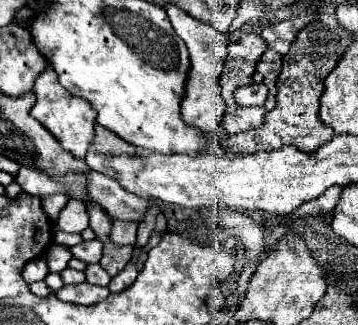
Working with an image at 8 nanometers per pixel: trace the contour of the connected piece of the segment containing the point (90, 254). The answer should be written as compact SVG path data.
M83 241L77 247L71 247L73 257L85 261L85 263L99 263L101 253L103 253L103 243L101 241Z

